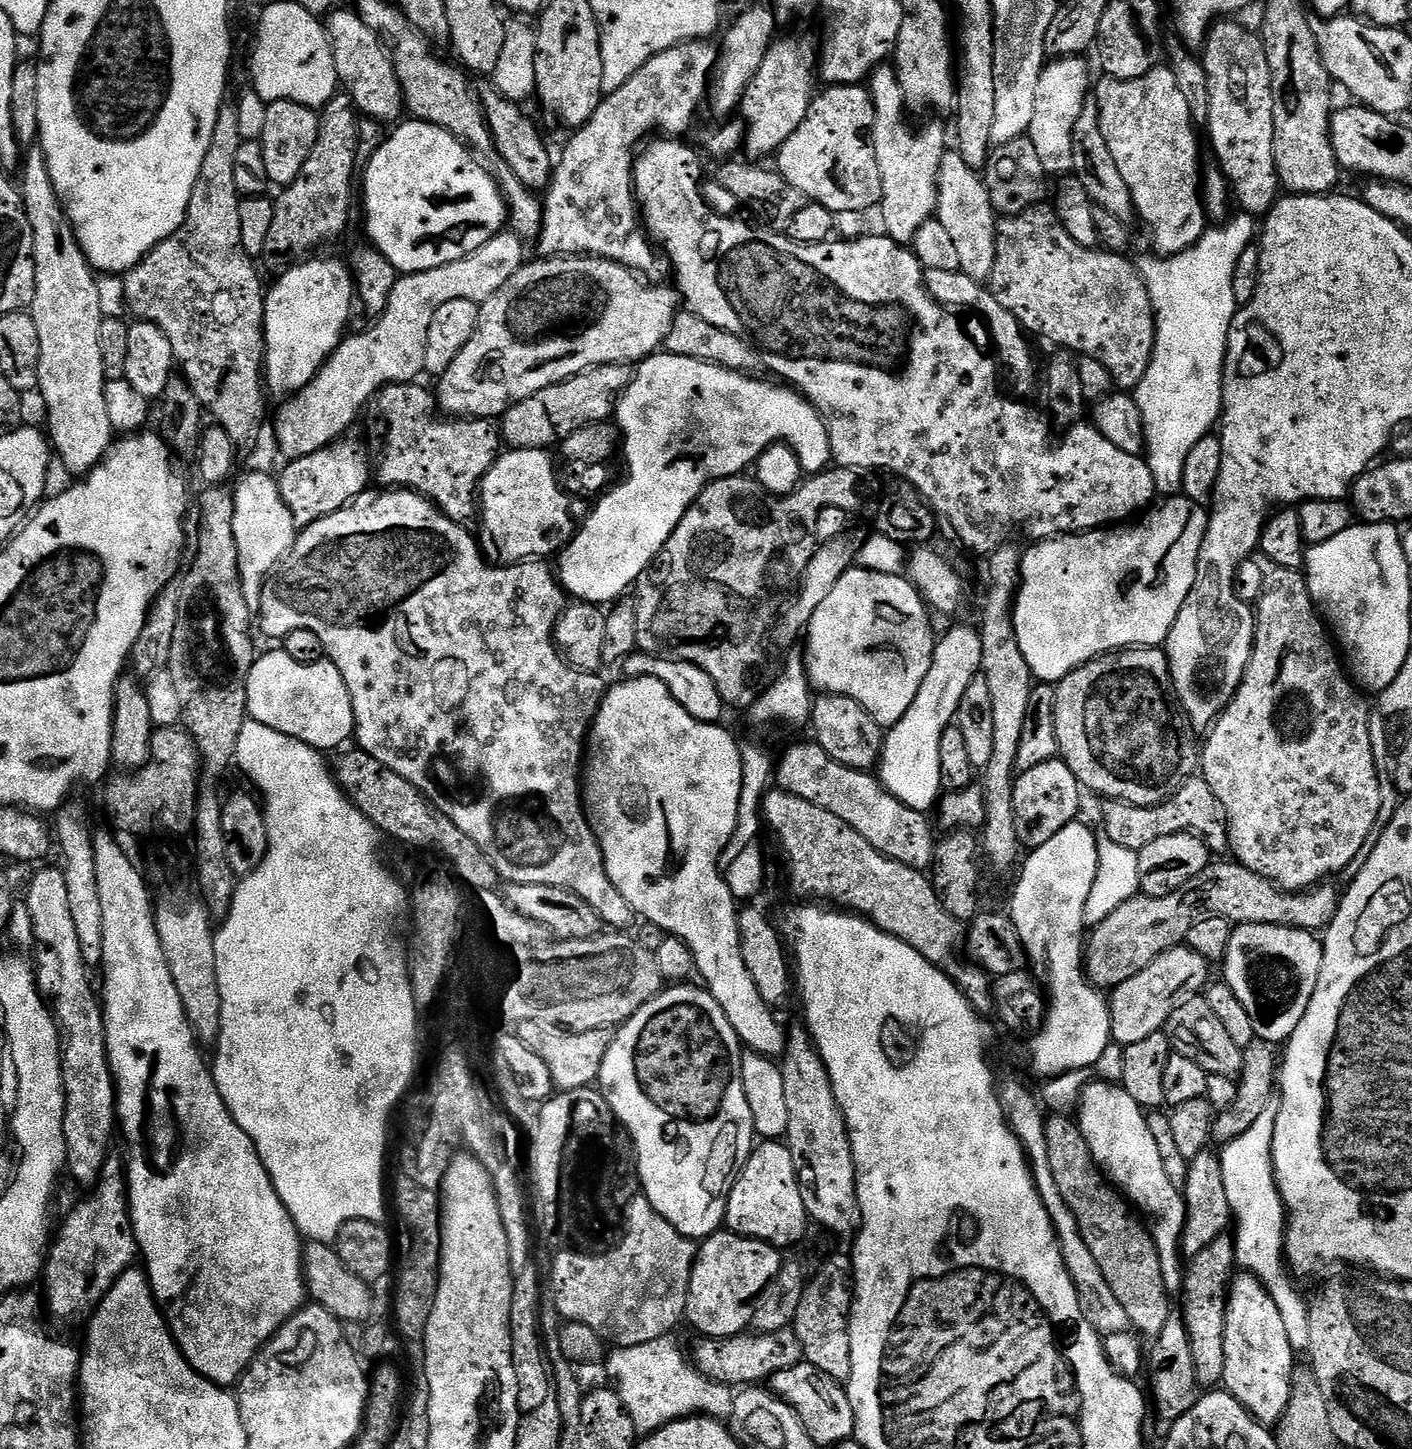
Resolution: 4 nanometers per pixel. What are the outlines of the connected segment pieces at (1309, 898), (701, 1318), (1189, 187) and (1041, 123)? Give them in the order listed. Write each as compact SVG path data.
M1209 863L1202 874L1190 878L1174 894L1165 896L1131 896L1110 918L1091 929L1086 940L1084 970L1093 988L1111 990L1122 986L1134 974L1146 970L1154 958L1171 948L1181 947L1187 941L1190 929L1206 918L1226 918L1238 924L1265 924L1305 930L1327 929L1340 905L1341 893L1332 882L1316 885L1303 892L1286 892L1274 882L1254 874L1246 866Z
M721 1230L709 1236L699 1245L696 1263L692 1266L692 1277L688 1287L687 1323L692 1323L700 1331L701 1337L739 1336L751 1325L756 1304L760 1297L771 1289L776 1276L782 1267L781 1249L775 1248L761 1240L749 1236L740 1236L737 1232Z
M1161 66L1155 68L1150 70L1150 74L1133 80L1100 78L1100 81L1097 84L1095 81L1094 84L1094 103L1100 115L1100 125L1102 126L1102 135L1106 137L1106 146L1110 146L1110 154L1118 166L1118 174L1122 174L1122 182L1126 182L1126 186L1130 190L1130 198L1132 199L1135 215L1144 219L1144 224L1148 227L1149 234L1152 235L1152 244L1156 247L1153 249L1159 255L1166 257L1173 256L1190 246L1194 246L1203 238L1206 229L1209 227L1210 220L1205 213L1202 199L1202 159L1200 160L1200 144L1196 141L1198 128L1197 125L1192 123L1190 106L1186 106L1186 98L1182 95L1182 90L1178 90L1178 82L1174 82L1174 74L1171 67Z
M1065 56L1045 63L1038 90L1034 94L1034 119L1028 127L1028 139L1034 142L1034 151L1042 162L1045 173L1063 177L1072 172L1074 162L1074 122L1090 100L1088 68L1080 56Z

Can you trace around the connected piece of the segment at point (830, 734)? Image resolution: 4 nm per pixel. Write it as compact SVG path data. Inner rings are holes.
M820 694L813 699L810 731L815 743L826 750L826 754L834 762L842 762L842 766L856 768L860 772L875 769L880 763L880 752L884 749L885 733L881 725L870 718L870 714L854 698Z

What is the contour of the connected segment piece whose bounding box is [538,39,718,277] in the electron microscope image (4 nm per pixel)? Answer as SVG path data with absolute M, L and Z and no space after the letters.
M707 39L689 40L686 44L675 44L670 50L662 50L662 54L654 54L654 58L650 58L650 62L646 62L638 74L633 74L626 83L618 86L618 90L607 93L601 99L598 110L594 110L584 126L569 135L572 137L569 138L564 153L558 156L552 182L546 189L548 197L545 195L542 200L544 221L538 237L541 257L597 256L600 260L613 260L645 277L659 274L661 257L638 219L638 205L632 186L632 166L636 163L638 145L649 134L660 133L668 138L680 138L683 137L683 132L691 130L700 103L705 103L710 77L718 59L717 45L708 43L712 42Z

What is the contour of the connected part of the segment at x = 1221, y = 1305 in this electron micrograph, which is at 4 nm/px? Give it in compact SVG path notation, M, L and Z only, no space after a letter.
M1221 1234L1202 1254L1191 1257L1184 1274L1184 1308L1182 1315L1190 1334L1190 1348L1194 1350L1194 1372L1201 1389L1212 1390L1224 1379L1226 1370L1226 1310L1228 1289L1237 1271L1236 1245L1233 1237Z

